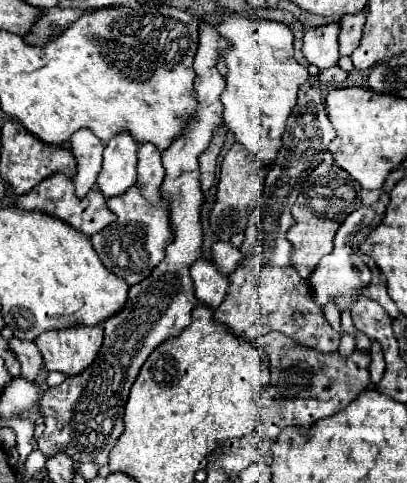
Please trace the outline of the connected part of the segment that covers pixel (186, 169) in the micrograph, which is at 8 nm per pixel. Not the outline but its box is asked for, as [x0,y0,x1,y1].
[38,22,228,466]

